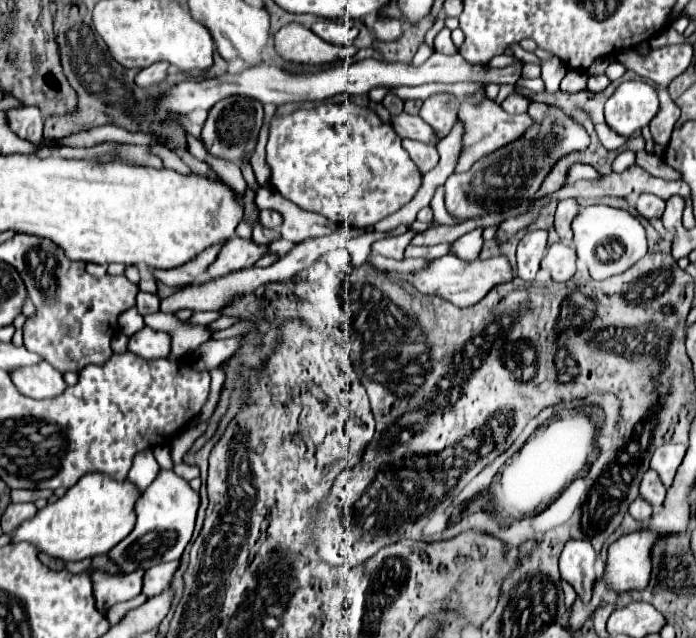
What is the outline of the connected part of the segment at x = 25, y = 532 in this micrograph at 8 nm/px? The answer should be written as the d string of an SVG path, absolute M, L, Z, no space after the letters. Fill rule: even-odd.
M83 475L77 485L73 485L57 503L47 505L41 509L33 519L25 521L15 533L13 533L13 543L17 541L29 541L35 545L39 551L63 559L63 561L81 561L81 559L91 559L95 555L111 551L119 541L123 541L135 527L135 513L133 507L141 495L137 495L137 487L125 479L125 483L117 483L117 479L109 479L109 475Z

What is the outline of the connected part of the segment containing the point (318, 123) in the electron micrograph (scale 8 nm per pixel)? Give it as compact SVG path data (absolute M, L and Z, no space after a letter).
M323 103L313 109L297 109L289 115L275 115L269 125L267 165L271 169L269 183L297 207L319 213L333 223L371 229L377 221L401 209L413 199L421 187L421 173L401 147L401 137L383 123L369 107L345 103Z

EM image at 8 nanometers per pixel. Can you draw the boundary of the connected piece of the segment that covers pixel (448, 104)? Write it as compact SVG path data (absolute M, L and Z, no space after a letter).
M433 95L427 101L423 101L419 117L425 123L429 123L433 131L437 131L439 139L443 139L455 125L457 109L459 109L459 99L455 99L453 95Z

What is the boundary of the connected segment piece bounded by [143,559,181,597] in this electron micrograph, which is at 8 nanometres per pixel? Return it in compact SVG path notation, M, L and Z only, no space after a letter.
M177 559L173 563L159 563L157 567L151 567L143 579L143 593L149 597L149 595L159 595L161 591L165 591L171 585L179 565L181 561Z

